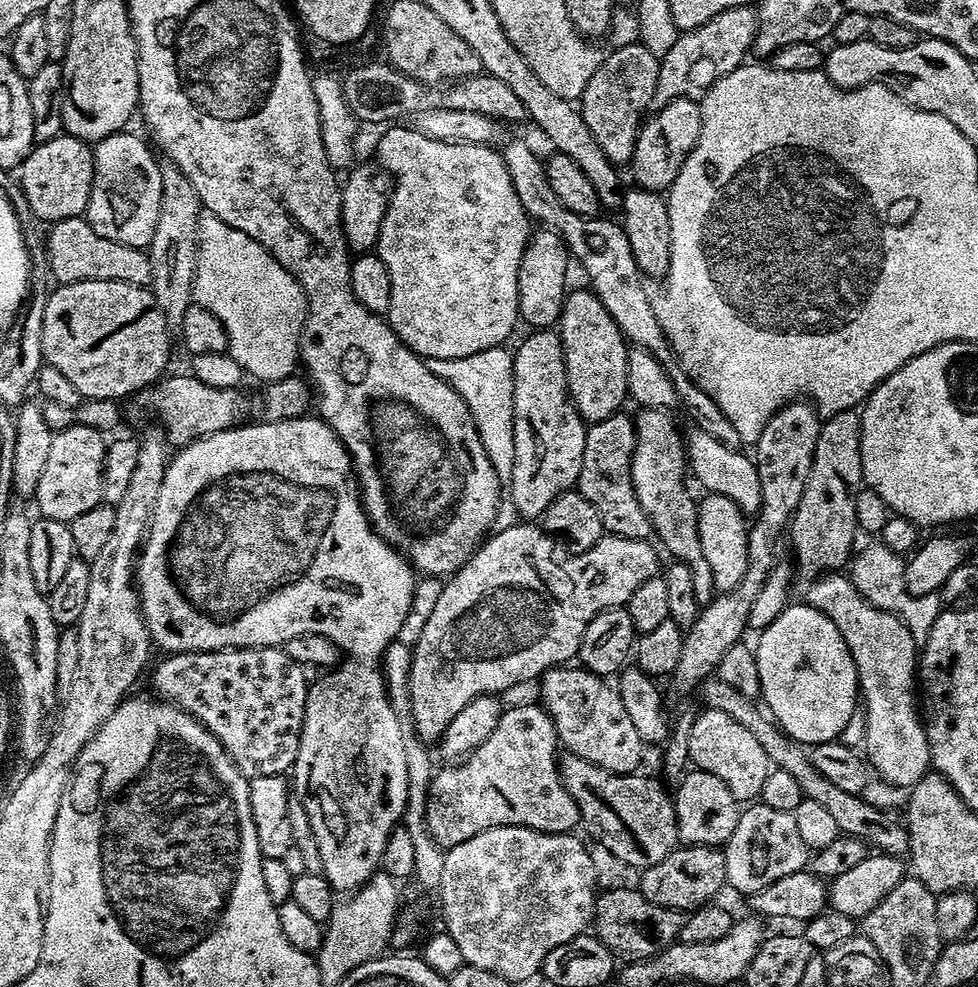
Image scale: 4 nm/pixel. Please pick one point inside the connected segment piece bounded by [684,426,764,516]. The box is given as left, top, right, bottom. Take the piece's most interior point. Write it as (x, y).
(723, 471)

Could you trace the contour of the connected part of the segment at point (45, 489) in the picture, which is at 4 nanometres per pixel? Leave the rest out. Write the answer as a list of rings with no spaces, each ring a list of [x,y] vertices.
[[[73,426],[53,435],[50,460],[46,462],[46,470],[42,470],[34,497],[43,519],[71,522],[101,507],[100,495],[106,492],[102,479],[105,475],[105,456],[110,452],[103,439],[105,437],[99,431],[85,426]]]

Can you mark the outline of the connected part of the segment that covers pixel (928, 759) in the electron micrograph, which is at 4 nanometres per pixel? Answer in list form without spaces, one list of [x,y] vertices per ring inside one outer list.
[[[828,574],[828,576],[820,581],[818,581],[808,592],[808,597],[806,597],[807,603],[817,609],[817,611],[823,613],[824,616],[829,618],[830,621],[835,624],[836,628],[838,628],[839,633],[842,634],[843,640],[847,644],[847,648],[851,652],[851,656],[854,658],[856,674],[858,675],[858,690],[862,692],[862,698],[864,700],[864,704],[866,706],[866,738],[864,740],[864,754],[867,760],[867,763],[871,766],[871,769],[883,779],[881,780],[885,785],[889,787],[899,788],[901,790],[910,790],[913,786],[917,785],[923,777],[925,777],[932,765],[932,745],[931,745],[931,737],[923,724],[918,720],[918,714],[920,715],[919,707],[916,705],[914,707],[914,690],[918,688],[918,643],[916,642],[913,634],[911,634],[911,630],[905,623],[899,619],[894,614],[890,614],[888,612],[882,612],[878,610],[876,607],[866,602],[859,590],[853,585],[852,580],[849,577],[846,577],[842,574]]]

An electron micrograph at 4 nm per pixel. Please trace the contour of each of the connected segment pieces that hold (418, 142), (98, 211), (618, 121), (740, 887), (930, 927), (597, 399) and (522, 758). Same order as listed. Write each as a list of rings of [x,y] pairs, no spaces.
[[[396,128],[388,132],[380,140],[380,168],[386,171],[394,181],[394,191],[390,196],[390,207],[384,225],[380,228],[378,255],[390,270],[392,279],[392,308],[386,320],[396,336],[408,345],[417,356],[428,360],[453,360],[454,358],[470,358],[474,354],[489,352],[491,348],[507,345],[516,324],[521,323],[520,307],[518,306],[518,278],[520,267],[524,262],[525,252],[534,235],[526,210],[514,190],[508,167],[505,166],[503,155],[493,147],[482,145],[450,146],[432,140],[417,130],[407,132],[404,128]]]
[[[128,135],[111,136],[95,145],[96,177],[86,219],[103,239],[120,243],[124,247],[148,250],[162,213],[161,167],[138,137]]]
[[[641,42],[610,52],[608,57],[603,57],[582,93],[582,113],[593,141],[601,147],[606,158],[615,166],[628,166],[632,163],[640,130],[649,115],[648,107],[657,103],[661,57],[655,56]]]
[[[761,802],[753,803],[741,811],[738,830],[734,830],[730,842],[724,845],[722,851],[726,858],[727,887],[749,898],[755,898],[763,889],[805,871],[810,864],[810,850],[806,842],[802,842],[802,834],[798,830],[795,815],[771,809],[770,806]]]
[[[906,878],[893,888],[876,909],[863,921],[862,928],[869,942],[876,947],[885,969],[892,962],[935,962],[940,960],[942,939],[936,917],[937,897],[915,878]]]
[[[578,292],[572,297],[565,299],[564,315],[558,325],[568,371],[568,393],[581,419],[589,425],[600,424],[617,415],[623,409],[620,407],[624,400],[629,399],[627,370],[630,350],[599,296]]]
[[[528,704],[525,708],[512,708],[510,707],[503,713],[501,721],[498,722],[498,728],[494,730],[493,734],[490,735],[489,742],[491,744],[498,744],[498,776],[482,776],[482,778],[470,778],[466,772],[464,776],[458,778],[458,782],[450,782],[446,792],[436,792],[433,788],[428,790],[428,833],[432,835],[436,840],[436,845],[442,849],[453,848],[454,846],[462,846],[462,842],[466,842],[470,838],[475,836],[483,837],[486,830],[491,828],[528,828],[540,833],[550,833],[552,836],[562,836],[569,835],[573,833],[581,825],[582,818],[581,812],[578,810],[578,804],[574,802],[574,798],[570,797],[570,792],[565,789],[564,782],[560,774],[560,760],[558,755],[556,756],[556,751],[561,751],[562,745],[560,742],[560,736],[557,734],[556,723],[548,717],[547,712],[544,711],[543,707],[537,706],[536,708],[532,704]]]

